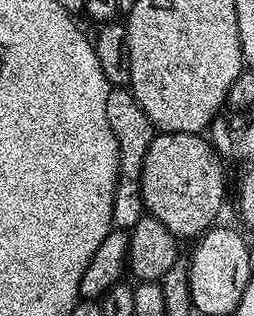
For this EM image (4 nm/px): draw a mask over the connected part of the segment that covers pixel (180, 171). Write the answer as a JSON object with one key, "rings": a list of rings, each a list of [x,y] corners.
{"rings":[[[163,131],[155,134],[152,145],[148,145],[148,153],[144,153],[142,200],[146,211],[182,241],[197,240],[215,226],[226,199],[223,156],[206,137],[202,133]]]}

